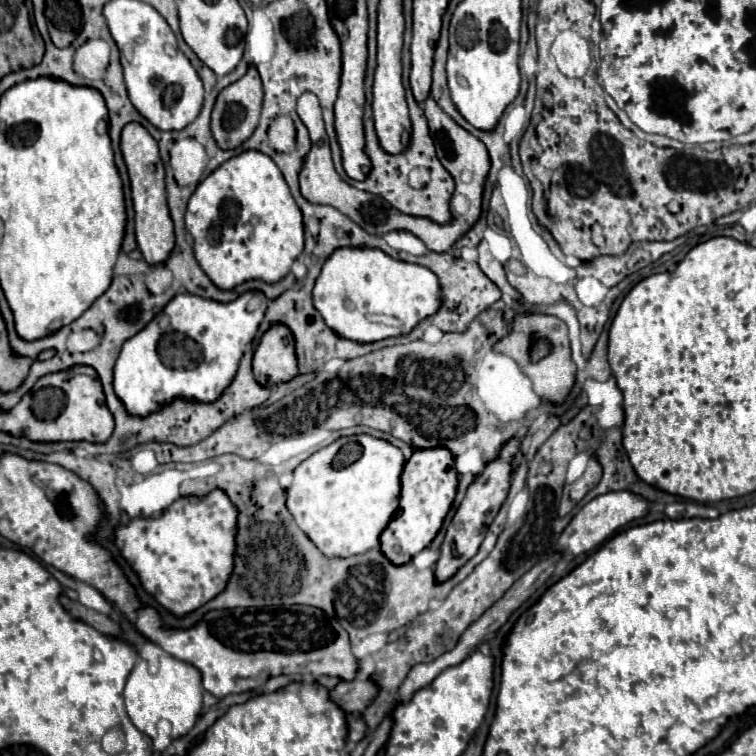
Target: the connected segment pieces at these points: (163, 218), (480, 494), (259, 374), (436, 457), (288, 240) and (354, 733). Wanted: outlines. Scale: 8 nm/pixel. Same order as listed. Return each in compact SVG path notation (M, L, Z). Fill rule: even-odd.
M139 122L127 124L121 134L121 152L125 156L125 164L131 178L131 194L133 194L133 208L135 208L135 236L137 246L143 258L149 264L159 264L169 258L175 246L175 232L167 208L165 196L165 168L159 156L159 148L155 138L141 126Z
M519 438L507 440L501 446L499 456L495 460L491 460L485 466L485 470L467 488L467 494L465 494L461 506L457 508L457 512L455 512L449 528L447 528L447 534L445 534L445 540L443 540L443 546L441 546L441 556L439 556L437 566L435 566L435 576L437 576L439 582L443 582L449 576L453 576L469 558L473 558L477 554L477 550L481 546L481 540L485 538L485 532L487 532L489 524L493 522L493 518L497 516L501 504L507 498L509 484L511 484L511 472L513 472L513 458L519 452L519 446L521 446Z
M273 324L253 354L255 380L271 388L277 382L287 382L297 374L295 338L285 324Z
M443 446L415 450L413 456L407 460L401 476L401 498L397 516L387 524L385 532L381 534L381 550L393 564L401 566L407 564L415 554L431 544L437 536L457 492L457 470L455 458Z
M245 150L225 160L197 186L187 206L185 224L193 236L193 250L199 266L213 280L213 284L223 290L231 290L253 278L279 282L291 270L293 260L303 252L301 210L297 208L277 164L267 154L257 150Z
M351 714L347 716L347 724L349 724L349 740L357 744L365 736L367 724L363 722L361 716L351 716Z

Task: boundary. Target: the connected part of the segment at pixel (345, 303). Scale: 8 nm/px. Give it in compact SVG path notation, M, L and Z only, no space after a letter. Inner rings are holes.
M337 248L325 260L313 288L313 306L339 336L375 342L411 332L417 322L437 312L437 276L421 264L387 256L379 248Z

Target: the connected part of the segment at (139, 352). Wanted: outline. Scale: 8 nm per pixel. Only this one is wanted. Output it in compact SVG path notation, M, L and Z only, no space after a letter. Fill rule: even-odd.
M189 292L173 296L167 302L167 306L141 332L131 336L123 344L115 364L115 382L113 382L115 394L125 404L127 412L135 416L147 416L157 408L169 404L169 400L175 400L177 396L185 396L187 400L201 400L201 402L217 400L223 394L223 390L233 382L245 344L253 340L265 310L267 310L267 300L261 298L261 304L255 306L253 292L245 292L227 304L207 300Z

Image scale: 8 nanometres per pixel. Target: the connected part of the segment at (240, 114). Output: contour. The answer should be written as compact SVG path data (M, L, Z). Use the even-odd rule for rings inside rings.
M251 64L249 70L245 72L245 76L239 78L237 82L229 84L227 88L223 88L215 100L215 108L213 108L213 116L211 116L211 132L223 150L237 148L243 140L247 140L253 134L255 126L259 124L261 104L263 104L263 86L261 86L257 68Z

